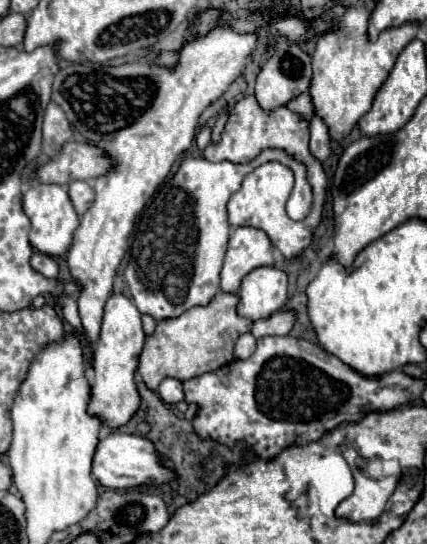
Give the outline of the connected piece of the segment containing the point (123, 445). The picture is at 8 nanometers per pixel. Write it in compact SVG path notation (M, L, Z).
M111 432L107 438L99 440L95 456L93 456L93 478L111 490L127 490L143 484L161 484L171 480L175 474L159 464L159 456L153 448L153 444L147 438L123 434L123 432Z

